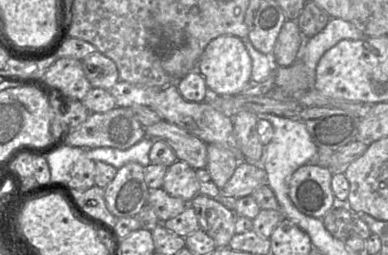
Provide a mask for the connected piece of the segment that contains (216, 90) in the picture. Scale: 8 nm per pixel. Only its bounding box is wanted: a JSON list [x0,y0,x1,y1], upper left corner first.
[196,35,252,96]

